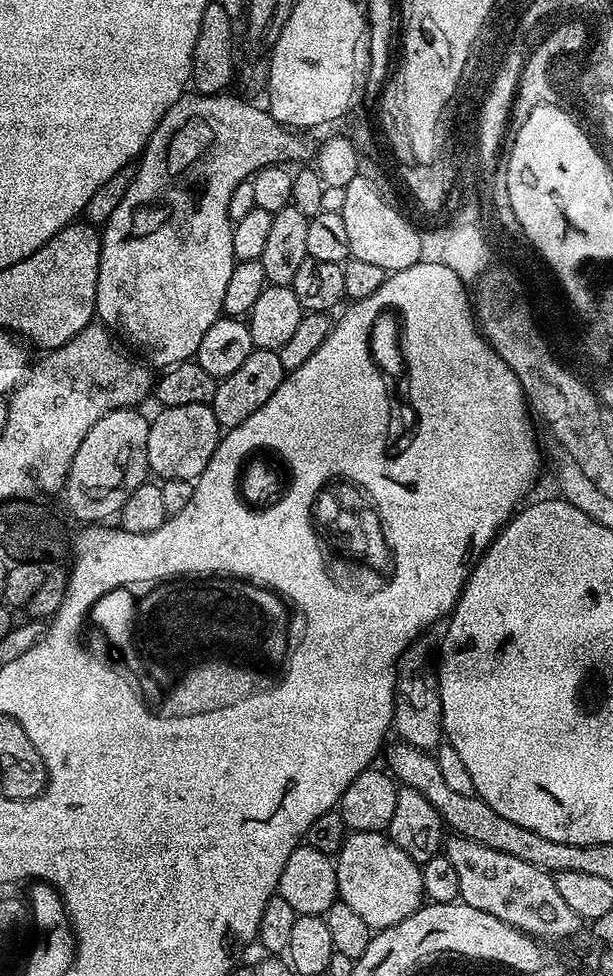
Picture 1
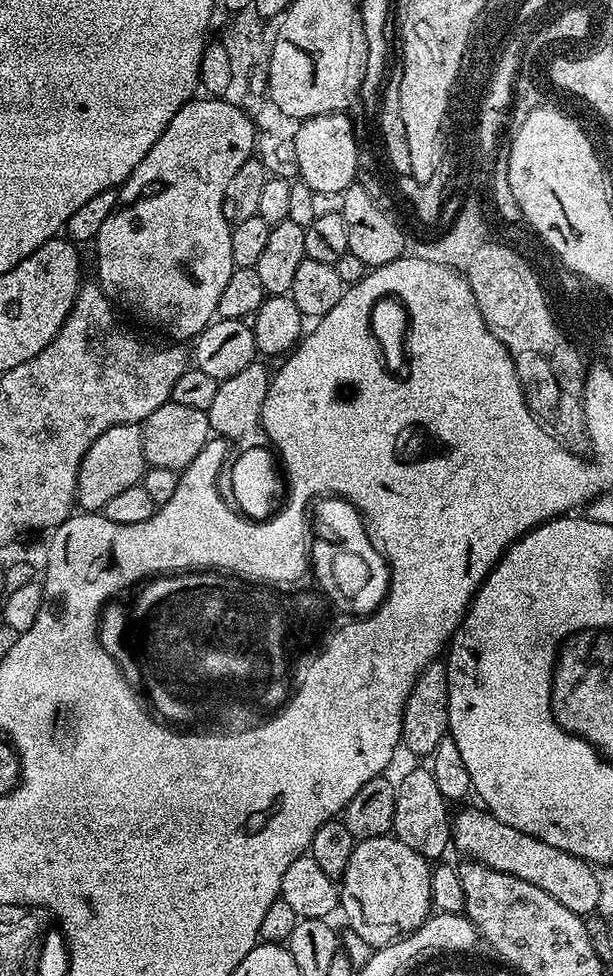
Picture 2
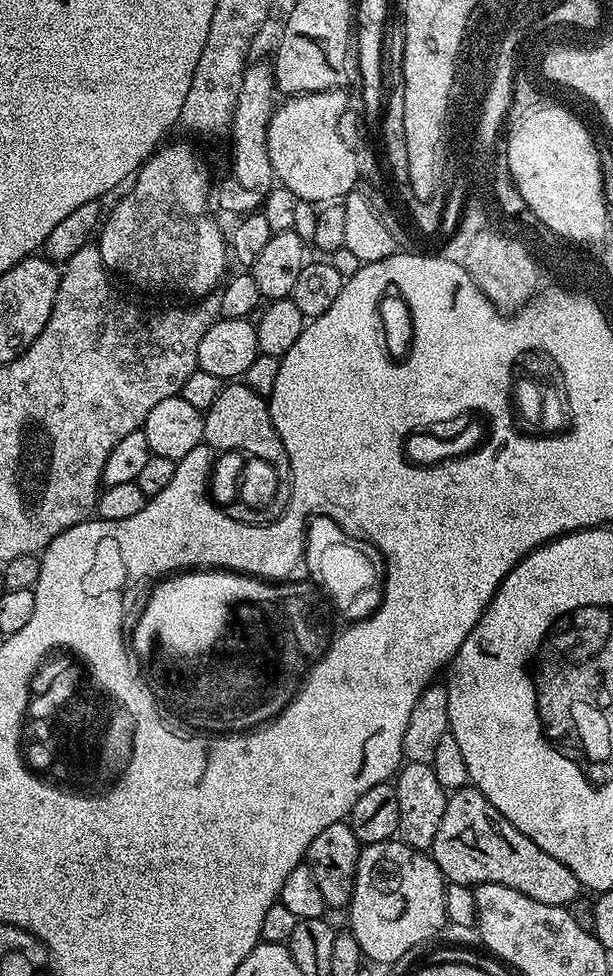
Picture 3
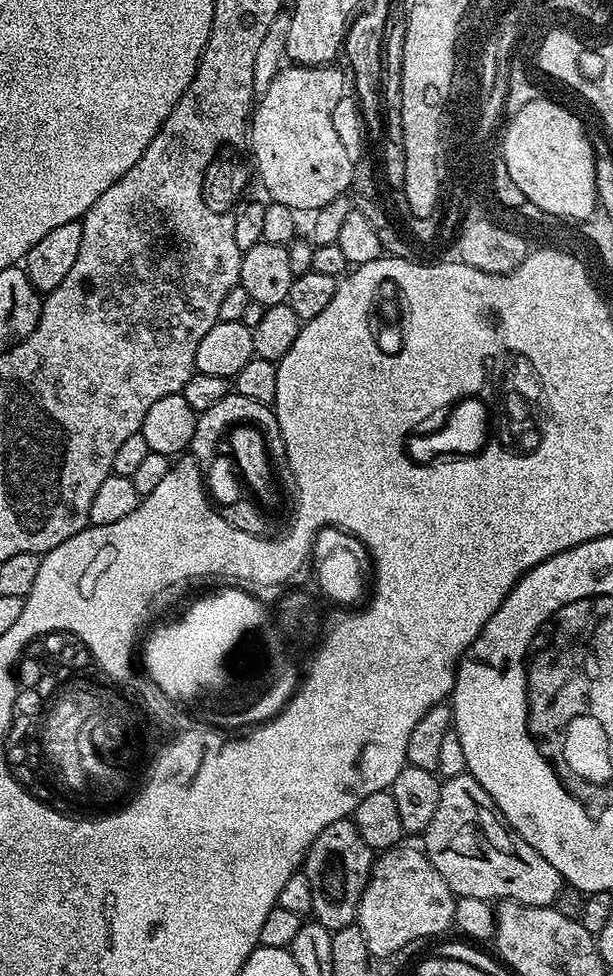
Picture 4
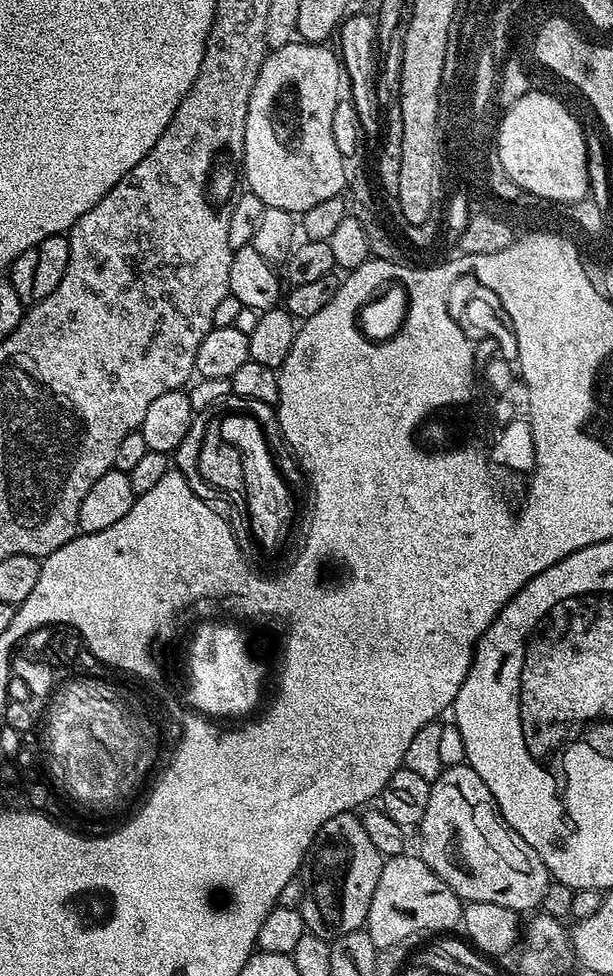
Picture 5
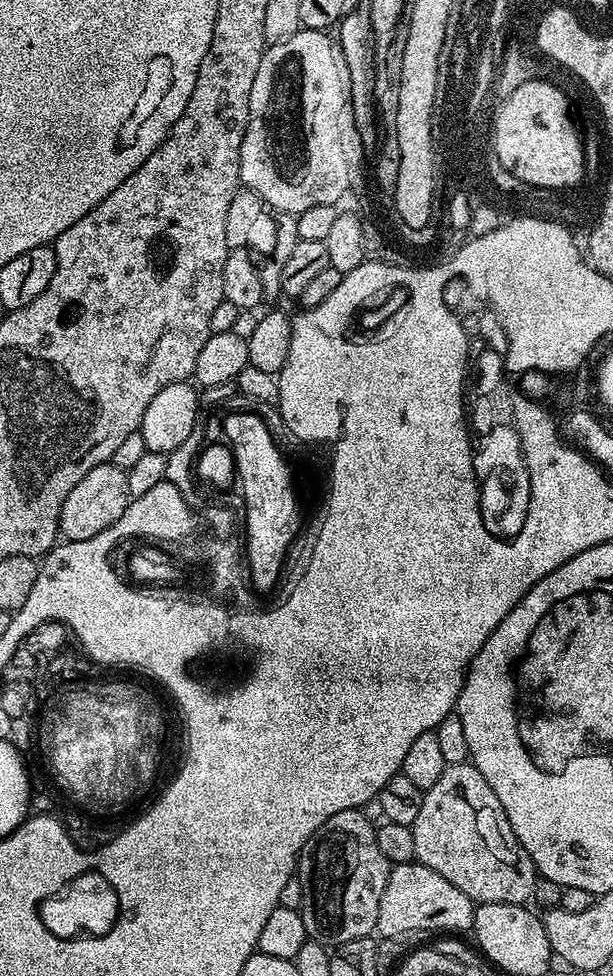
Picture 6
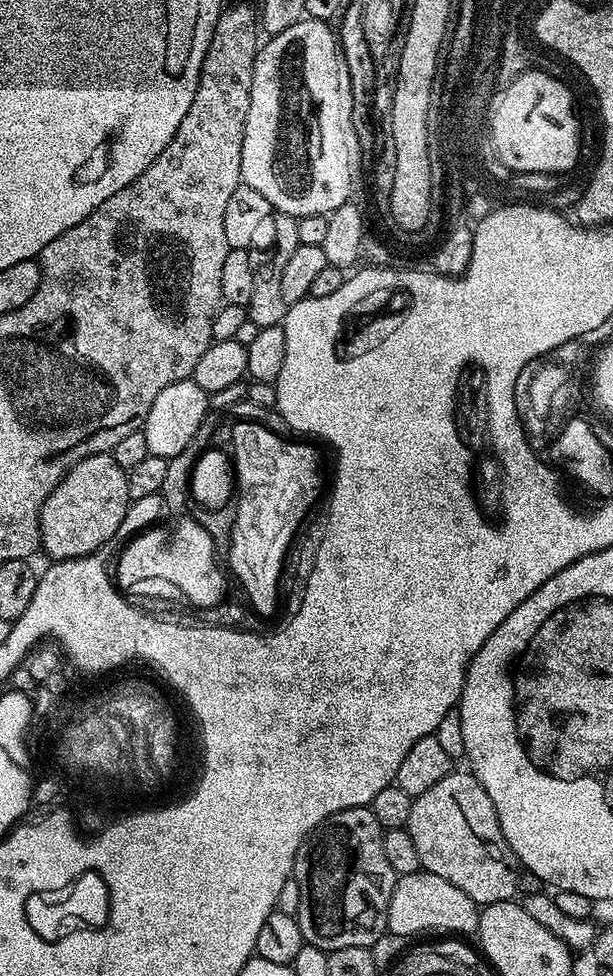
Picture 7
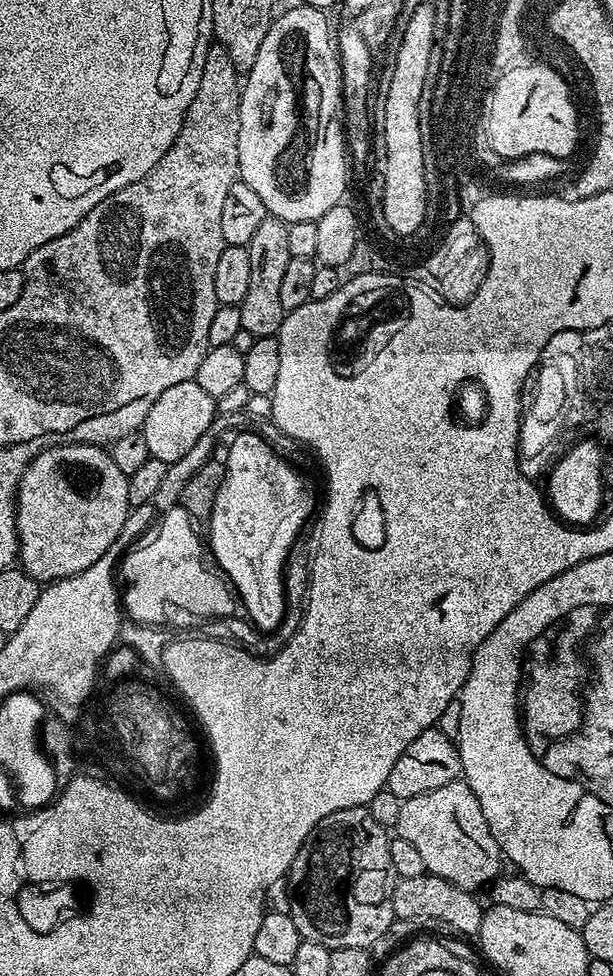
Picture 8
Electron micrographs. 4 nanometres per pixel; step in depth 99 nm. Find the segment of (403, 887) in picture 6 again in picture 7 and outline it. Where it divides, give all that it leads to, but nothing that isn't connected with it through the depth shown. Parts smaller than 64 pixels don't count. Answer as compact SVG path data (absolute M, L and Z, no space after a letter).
M418 871L397 879L388 907L388 932L396 936L416 936L419 932L442 934L475 933L480 926L480 908L458 886L438 878L438 874Z

